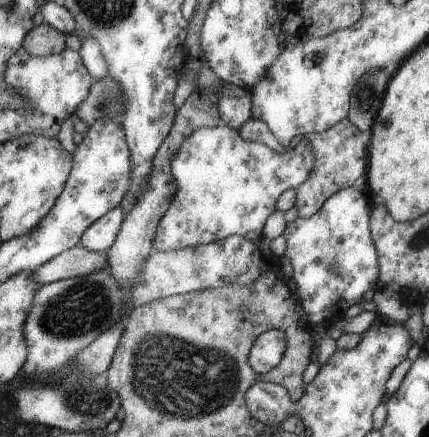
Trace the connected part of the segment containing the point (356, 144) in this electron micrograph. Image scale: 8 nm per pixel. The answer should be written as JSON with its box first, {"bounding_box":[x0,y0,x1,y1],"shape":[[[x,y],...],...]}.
{"bounding_box":[296,118,371,219],"shape":[[[347,118],[343,122],[336,123],[330,130],[309,134],[304,137],[313,145],[316,153],[316,166],[309,179],[302,186],[296,187],[296,208],[298,218],[308,219],[324,206],[338,191],[346,190],[354,185],[354,181],[366,171],[368,160],[368,143],[370,143],[371,131],[360,131],[354,127]]]}

